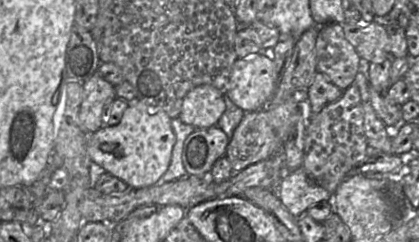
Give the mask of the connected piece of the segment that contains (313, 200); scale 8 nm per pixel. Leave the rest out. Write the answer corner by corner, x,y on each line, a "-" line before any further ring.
303,167
286,172
276,191
278,198
296,218
322,201
331,201
333,194
312,182

